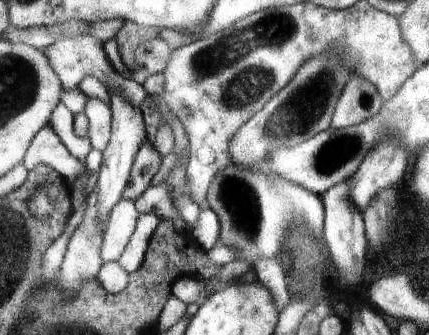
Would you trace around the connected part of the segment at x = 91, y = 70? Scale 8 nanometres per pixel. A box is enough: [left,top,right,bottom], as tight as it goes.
[45,35,147,110]

